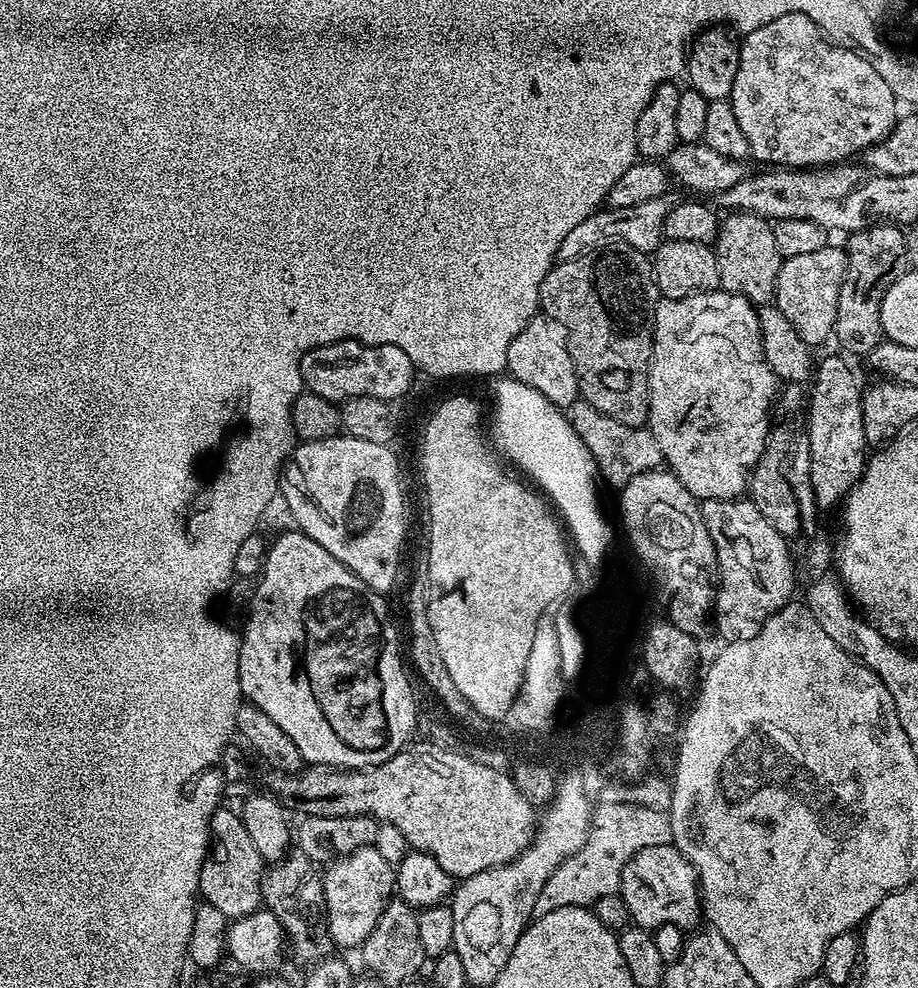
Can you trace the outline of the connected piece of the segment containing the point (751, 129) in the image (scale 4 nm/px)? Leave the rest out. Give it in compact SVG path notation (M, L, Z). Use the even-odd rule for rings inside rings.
M783 16L776 20L774 26L759 28L743 37L740 44L740 69L738 70L738 78L734 78L730 103L734 110L734 118L738 118L738 126L742 126L742 132L746 134L751 155L757 156L760 160L765 160L768 163L765 165L787 166L792 170L807 170L813 166L831 166L851 161L855 157L852 155L862 151L867 144L872 146L884 140L898 119L898 111L896 112L898 101L895 94L890 90L890 86L886 86L882 74L878 74L878 70L874 70L874 66L870 66L870 62L866 62L866 58L862 58L858 53L832 43L820 31L820 27L814 22L810 22L810 18L805 16Z

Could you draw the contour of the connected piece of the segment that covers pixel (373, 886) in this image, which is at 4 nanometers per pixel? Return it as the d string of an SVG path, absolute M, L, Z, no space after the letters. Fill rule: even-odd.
M375 846L369 847L368 850L369 852L356 850L348 854L345 860L337 859L328 868L329 872L323 873L326 932L336 942L341 942L347 936L355 936L358 942L364 941L384 911L382 900L387 900L386 892L394 892L390 886L393 864L382 858Z

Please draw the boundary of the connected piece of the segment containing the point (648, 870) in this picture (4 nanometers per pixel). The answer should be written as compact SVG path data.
M672 844L637 852L622 869L618 892L624 897L631 923L637 924L637 929L655 930L669 924L687 930L702 920L702 893L696 871L679 847Z

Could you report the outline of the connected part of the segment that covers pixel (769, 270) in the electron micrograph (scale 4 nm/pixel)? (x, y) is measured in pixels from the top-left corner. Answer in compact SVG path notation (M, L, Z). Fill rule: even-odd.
M737 211L721 223L714 241L714 251L720 271L720 288L733 296L744 296L753 305L764 306L776 292L776 279L780 276L782 257L778 242L774 242L772 224L765 217Z

